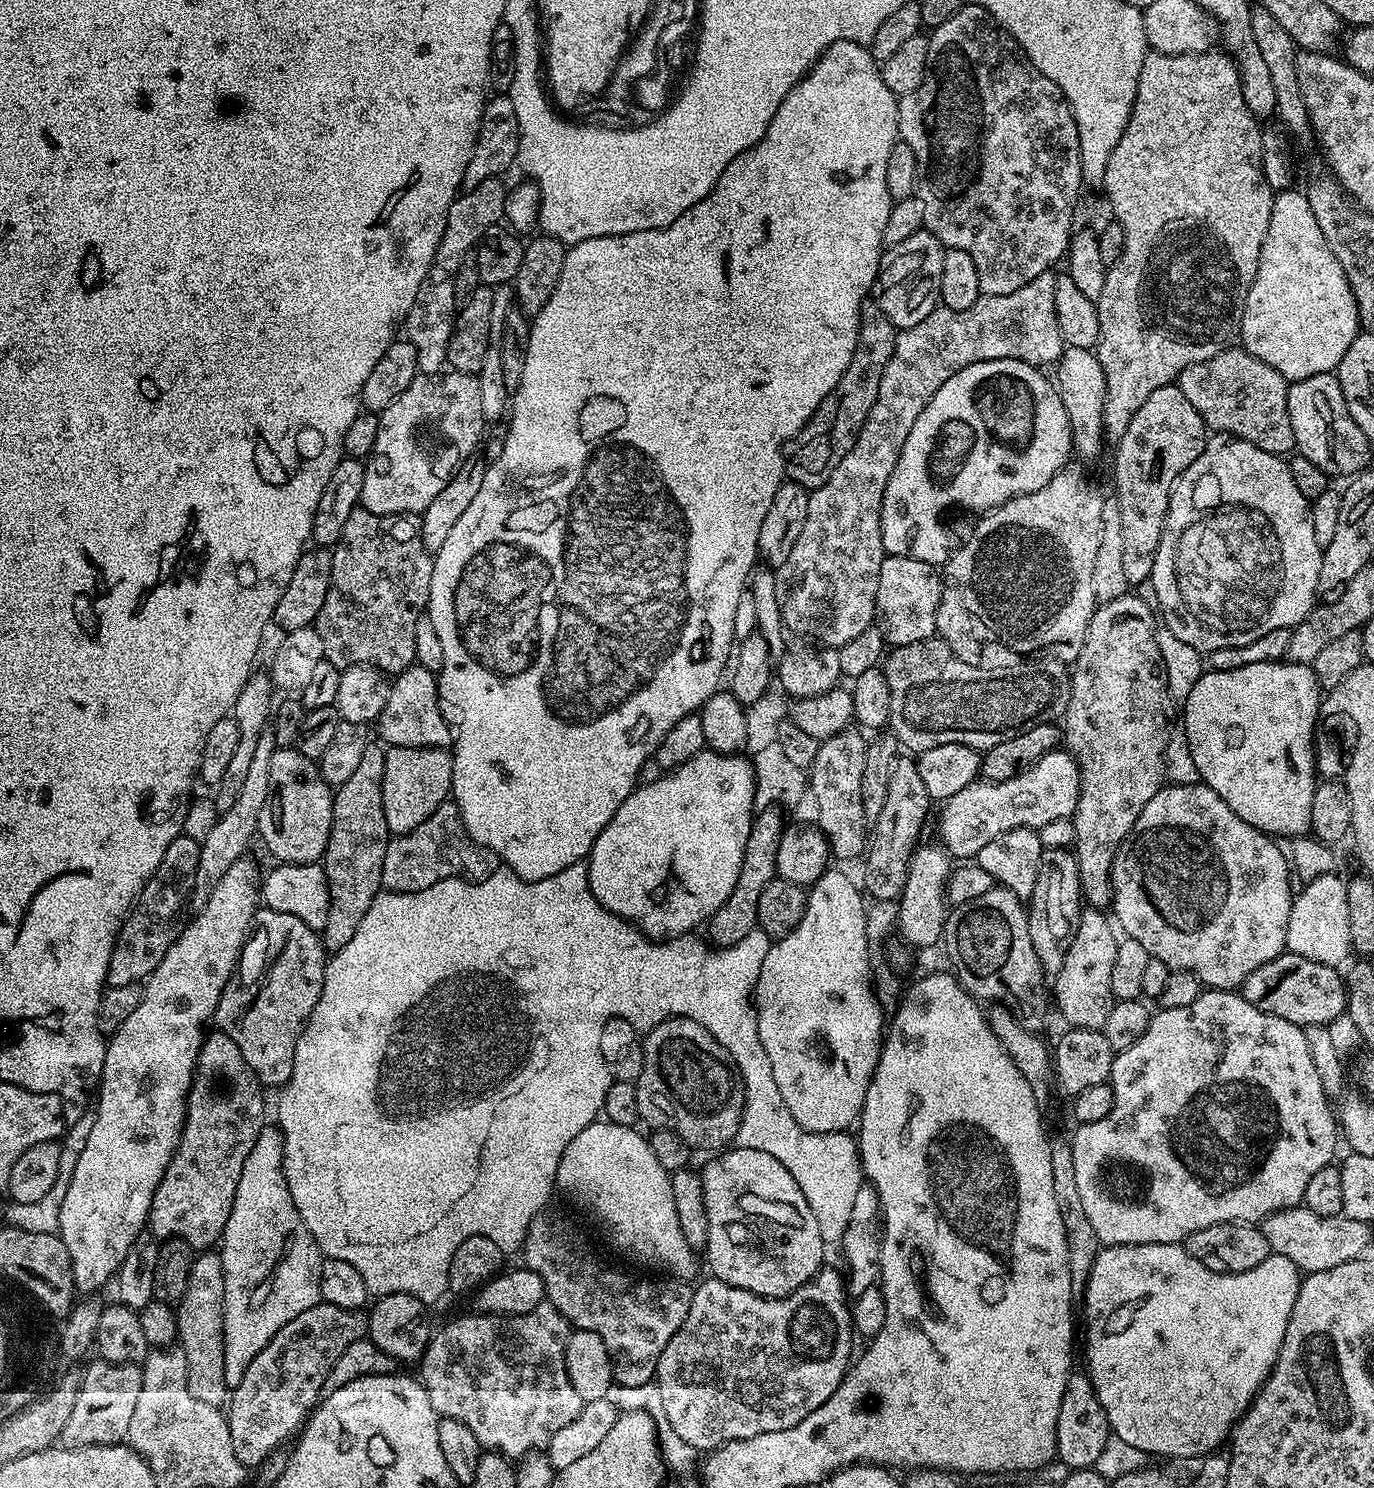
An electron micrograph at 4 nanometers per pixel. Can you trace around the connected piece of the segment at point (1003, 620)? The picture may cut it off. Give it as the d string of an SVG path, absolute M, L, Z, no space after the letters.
M1069 462L1042 490L1027 492L1007 500L998 508L993 508L987 514L981 515L972 532L972 537L964 545L957 547L952 555L948 557L948 563L942 568L942 587L940 590L940 605L936 615L936 631L939 639L945 640L954 650L962 662L966 662L975 668L985 664L1000 664L1007 656L1028 656L1031 652L1044 652L1055 644L1068 644L1068 660L1075 662L1082 646L1086 642L1086 630L1090 626L1090 618L1096 613L1097 602L1094 598L1093 571L1094 557L1098 555L1098 538L1102 538L1102 506L1105 497L1088 481L1084 473L1085 465L1080 462Z

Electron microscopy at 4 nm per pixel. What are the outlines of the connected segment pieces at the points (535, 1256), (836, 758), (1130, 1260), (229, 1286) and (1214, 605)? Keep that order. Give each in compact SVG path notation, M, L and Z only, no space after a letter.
M545 1210L530 1222L522 1245L523 1267L534 1270L542 1278L547 1303L553 1304L573 1329L590 1330L606 1342L606 1350L612 1355L612 1379L617 1385L634 1387L653 1383L656 1363L662 1350L666 1350L666 1342L674 1338L682 1322L686 1322L686 1314L690 1314L693 1285L675 1278L635 1280L616 1268L607 1268L588 1249L583 1234L566 1217L552 1211Z
M859 727L844 728L834 738L820 741L818 758L810 769L810 800L816 803L815 823L828 839L828 851L840 860L863 857L870 839L870 824L862 810L862 769L866 767L868 740Z
M1110 1244L1101 1247L1098 1258L1094 1258L1094 1266L1090 1270L1088 1284L1082 1293L1082 1299L1084 1299L1084 1356L1088 1359L1086 1371L1090 1382L1094 1386L1094 1394L1098 1394L1098 1402L1102 1402L1102 1410L1106 1410L1106 1418L1108 1419L1111 1435L1115 1439L1127 1442L1130 1446L1138 1446L1138 1450L1142 1450L1146 1454L1152 1455L1153 1452L1156 1456L1173 1456L1176 1460L1194 1459L1193 1461L1195 1461L1197 1458L1207 1456L1209 1452L1217 1451L1223 1445L1220 1443L1223 1440L1225 1443L1229 1439L1236 1421L1248 1411L1248 1407L1252 1405L1252 1401L1260 1393L1260 1387L1266 1382L1266 1378L1272 1372L1274 1362L1282 1350L1282 1338L1286 1338L1286 1326L1290 1322L1290 1314L1294 1310L1294 1302L1298 1298L1301 1279L1302 1273L1300 1269L1297 1268L1294 1262L1290 1262L1290 1258L1275 1254L1270 1254L1262 1262L1258 1262L1258 1266L1254 1266L1254 1270L1246 1270L1245 1272L1215 1272L1206 1266L1202 1266L1202 1262L1198 1262L1198 1258L1190 1258L1188 1251L1180 1244L1131 1244L1130 1246L1114 1246Z
M266 1126L258 1134L254 1141L254 1147L250 1149L250 1154L246 1154L246 1162L242 1166L242 1174L238 1177L238 1190L234 1194L234 1206L230 1210L230 1222L226 1222L226 1230L218 1245L218 1251L222 1258L222 1270L224 1271L224 1361L226 1362L226 1382L229 1389L238 1386L242 1382L242 1374L246 1374L246 1366L254 1362L254 1354L286 1326L286 1322L298 1318L302 1310L310 1310L310 1306L321 1303L320 1298L320 1275L322 1274L322 1253L320 1247L314 1242L310 1230L302 1222L298 1210L294 1206L294 1198L290 1198L290 1190L286 1186L286 1174L284 1173L284 1136L280 1133L279 1127Z
M1212 434L1208 445L1194 458L1194 462L1182 473L1172 486L1166 522L1162 530L1162 542L1154 558L1152 582L1157 590L1157 605L1162 624L1171 631L1175 638L1181 639L1187 646L1192 646L1201 654L1209 654L1223 647L1244 647L1272 630L1281 628L1293 629L1301 624L1312 613L1318 597L1318 570L1322 566L1321 548L1314 539L1314 522L1312 505L1298 490L1294 478L1290 478L1287 463L1272 452L1262 450L1237 436Z

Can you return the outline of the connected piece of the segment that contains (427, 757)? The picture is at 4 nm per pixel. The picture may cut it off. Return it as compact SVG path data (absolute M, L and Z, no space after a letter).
M394 748L384 753L386 774L382 774L382 810L386 810L386 826L392 836L401 836L426 822L438 806L449 799L452 790L452 754L446 748Z

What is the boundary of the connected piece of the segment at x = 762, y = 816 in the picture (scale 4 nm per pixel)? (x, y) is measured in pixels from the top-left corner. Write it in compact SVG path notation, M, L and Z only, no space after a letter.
M773 806L761 809L752 821L750 838L746 838L746 854L742 854L742 870L738 870L738 882L734 890L730 890L730 898L720 909L712 915L712 919L707 921L707 939L715 947L729 948L746 934L757 931L758 925L758 898L762 898L762 890L770 886L770 882L777 879L776 867L778 866L778 844L782 842L782 836L786 827L786 819L779 807Z

